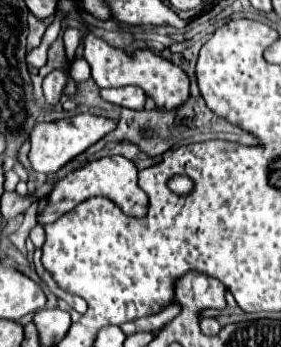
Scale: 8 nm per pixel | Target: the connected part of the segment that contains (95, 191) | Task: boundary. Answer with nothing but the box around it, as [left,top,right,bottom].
[37,157,149,227]

